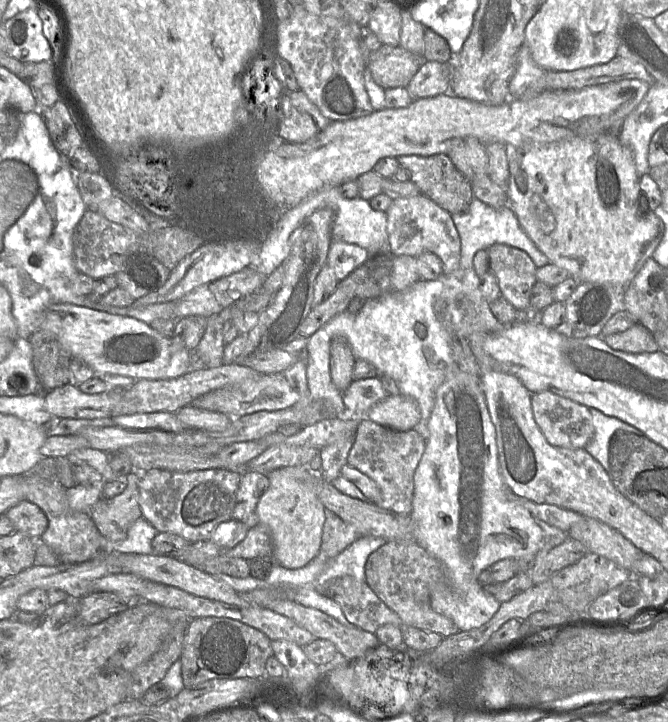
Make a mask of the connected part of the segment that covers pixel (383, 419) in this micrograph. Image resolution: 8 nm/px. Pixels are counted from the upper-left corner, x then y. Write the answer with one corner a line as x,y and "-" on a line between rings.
398,394
387,395
376,403
364,416
386,428
406,431
413,429
420,421
421,412
417,402

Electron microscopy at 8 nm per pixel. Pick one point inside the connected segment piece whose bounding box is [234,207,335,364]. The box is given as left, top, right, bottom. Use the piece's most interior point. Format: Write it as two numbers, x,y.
279,323

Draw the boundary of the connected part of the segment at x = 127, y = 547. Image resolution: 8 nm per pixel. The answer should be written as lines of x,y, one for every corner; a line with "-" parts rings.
141,517
130,526
125,539
119,542
109,542
105,540
104,552
153,554
152,540
157,533
157,530

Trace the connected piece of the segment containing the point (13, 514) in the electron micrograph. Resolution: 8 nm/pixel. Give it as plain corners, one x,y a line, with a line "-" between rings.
23,500
5,513
13,523
15,532
21,532
38,541
48,527
43,511
34,503

